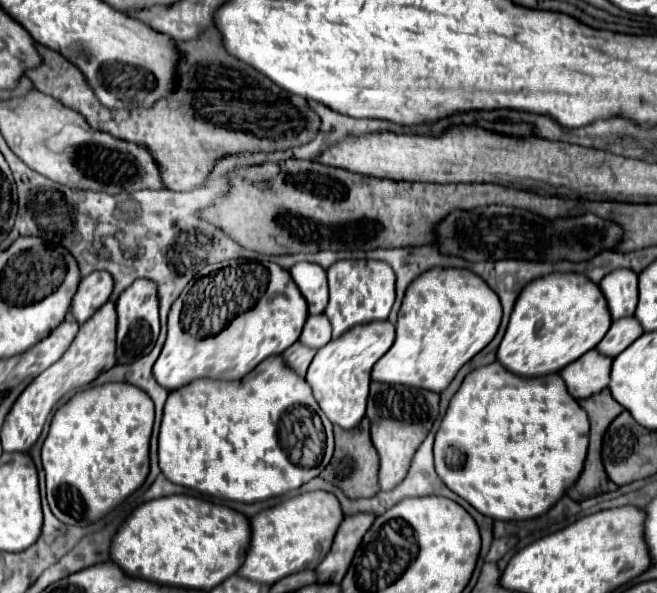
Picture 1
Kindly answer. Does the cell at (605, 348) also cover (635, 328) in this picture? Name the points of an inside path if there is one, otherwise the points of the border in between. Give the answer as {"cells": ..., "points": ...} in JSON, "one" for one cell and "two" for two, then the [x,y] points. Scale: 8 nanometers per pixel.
{"cells":"one","points":[[613,344],[620,329]]}

